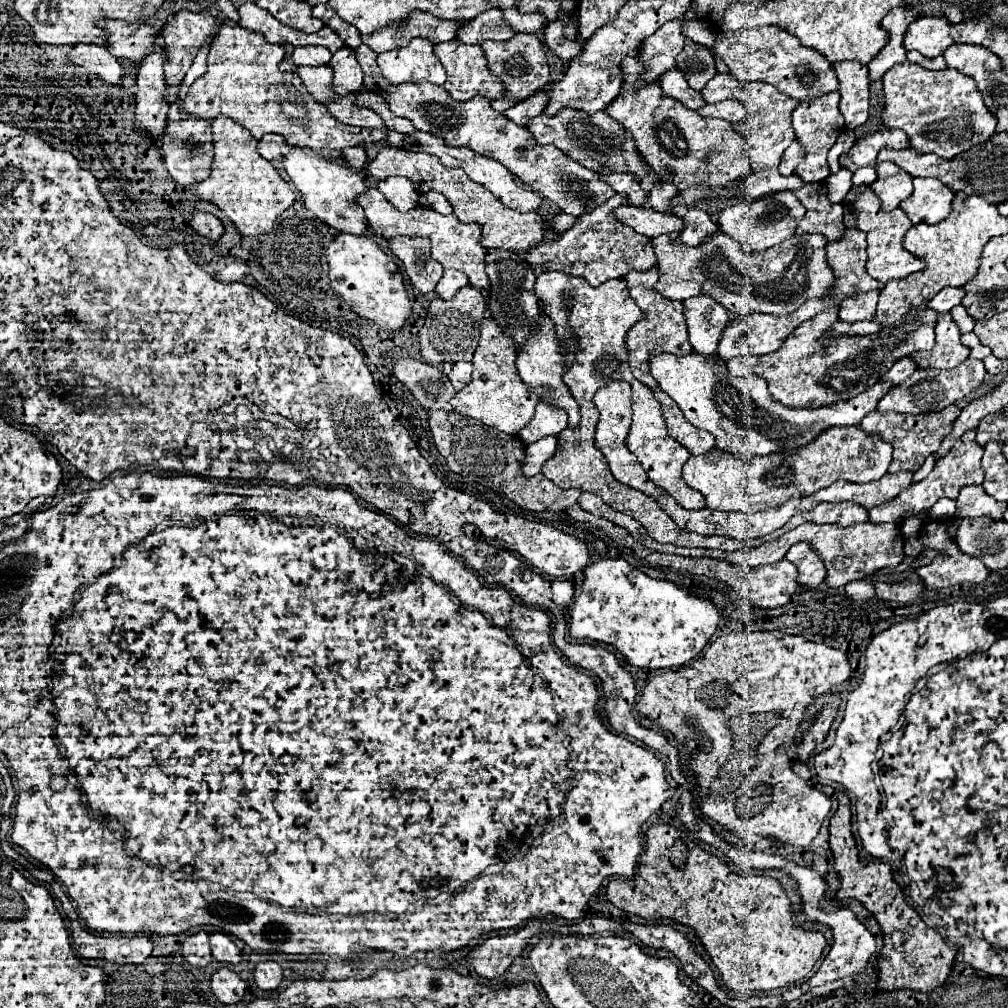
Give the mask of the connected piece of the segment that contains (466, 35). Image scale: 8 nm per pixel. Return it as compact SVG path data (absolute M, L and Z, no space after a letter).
M497 8L481 12L457 30L457 40L463 44L481 44L481 40L509 40L509 36L513 36L513 32Z

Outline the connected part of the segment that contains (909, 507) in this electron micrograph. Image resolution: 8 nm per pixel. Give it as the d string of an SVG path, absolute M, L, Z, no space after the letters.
M969 430L965 432L965 436L961 436L955 446L949 450L947 456L939 458L933 472L921 480L921 482L913 482L909 484L901 496L895 496L893 500L889 500L887 504L881 504L877 508L871 508L869 510L869 520L871 522L901 522L903 518L909 518L909 516L917 516L917 514L923 514L927 512L939 498L957 498L959 496L959 490L961 486L967 486L967 484L981 484L983 482L983 470L981 470L981 456L983 456L983 448L975 442L975 430Z

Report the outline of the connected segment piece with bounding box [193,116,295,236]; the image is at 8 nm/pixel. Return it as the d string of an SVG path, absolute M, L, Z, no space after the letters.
M219 116L211 122L211 128L215 140L215 162L211 166L211 176L199 182L193 192L219 206L243 236L271 232L277 216L295 202L295 192L291 192L289 182L279 176L273 164L257 152L257 140L241 124Z

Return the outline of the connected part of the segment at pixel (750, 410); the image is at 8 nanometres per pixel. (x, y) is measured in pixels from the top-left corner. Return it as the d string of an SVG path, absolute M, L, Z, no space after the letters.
M659 352L659 354L651 356L649 364L651 364L651 368L649 368L651 376L677 402L677 406L681 408L685 418L693 426L711 432L715 436L715 440L717 440L715 448L733 452L735 456L741 456L741 454L763 454L765 456L765 454L771 454L771 452L783 452L785 454L785 452L793 452L801 444L807 444L809 440L813 440L813 436L817 436L817 432L823 432L825 428L831 428L831 426L857 426L865 414L875 410L877 402L893 386L887 380L879 380L875 386L871 386L863 394L855 396L853 400L829 404L825 408L805 410L805 408L785 408L783 404L777 404L769 396L765 380L759 378L757 374L749 374L747 378L731 378L729 372L727 372L725 362L717 354L703 356L703 354L691 352L691 354L685 354L685 356L677 356L677 354L669 354L669 352Z

